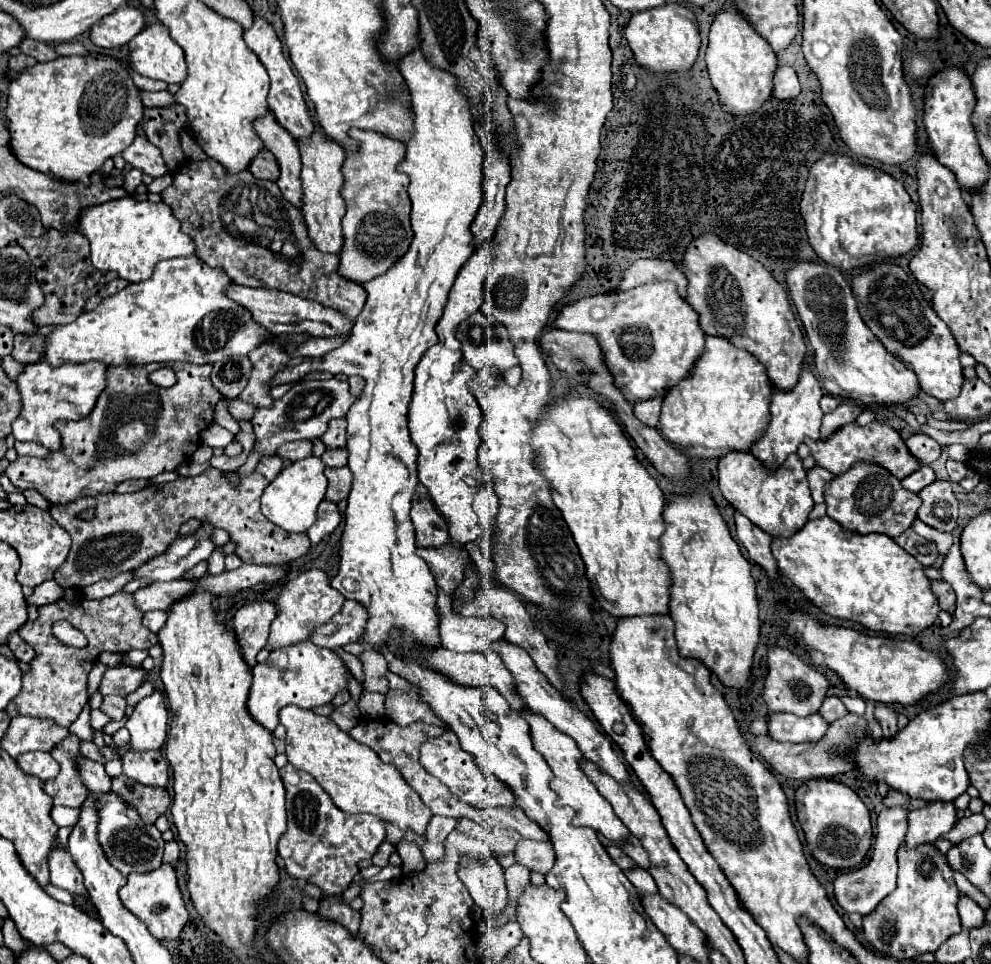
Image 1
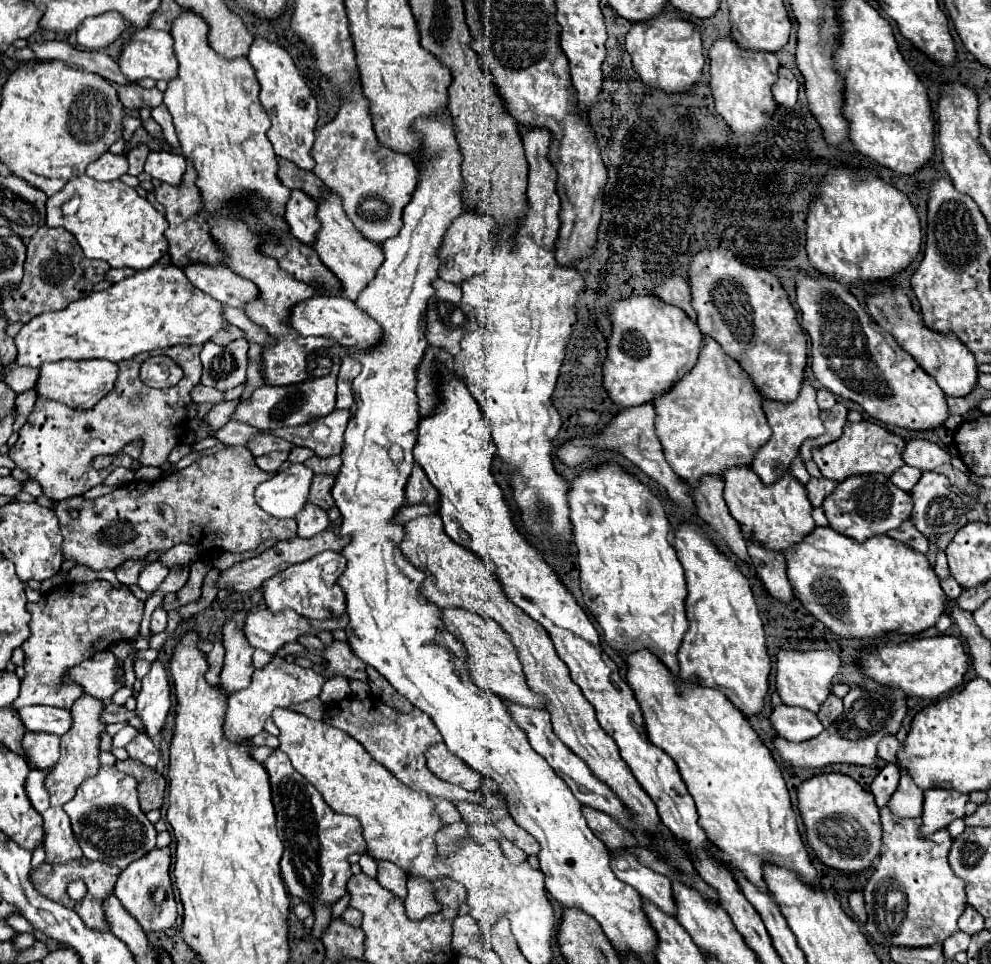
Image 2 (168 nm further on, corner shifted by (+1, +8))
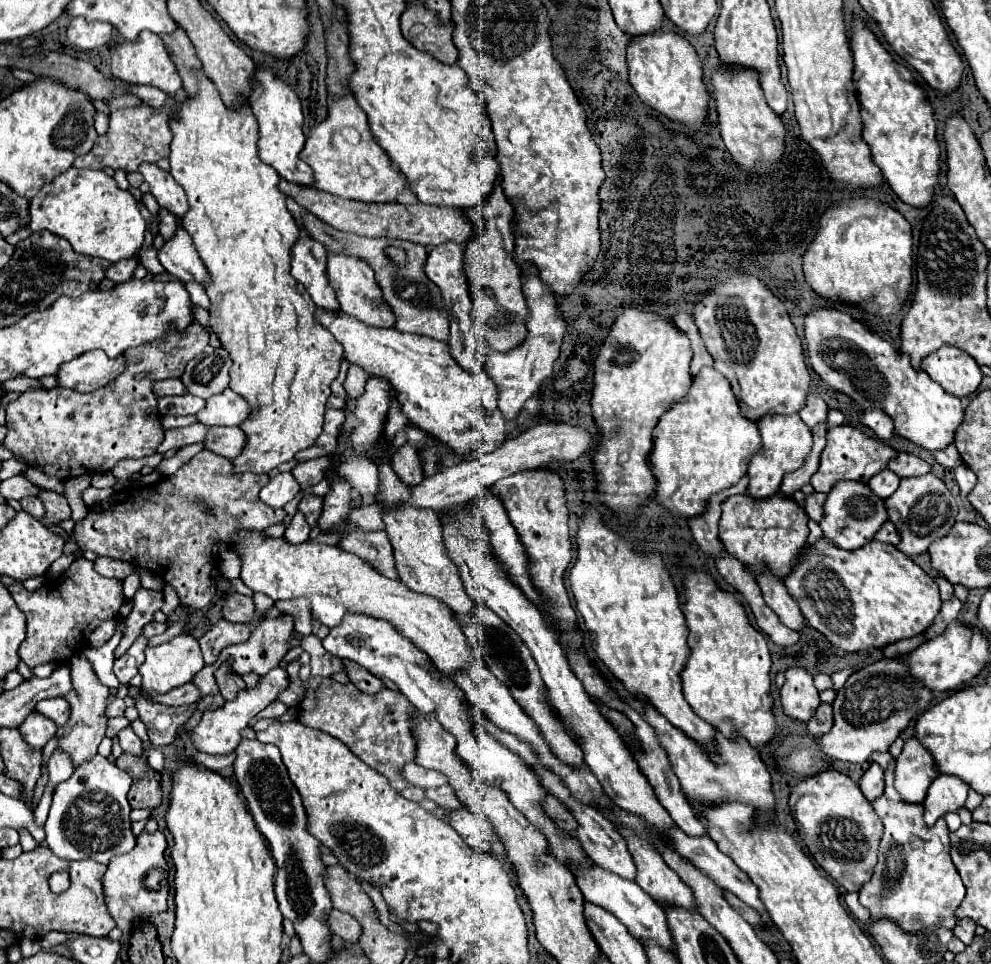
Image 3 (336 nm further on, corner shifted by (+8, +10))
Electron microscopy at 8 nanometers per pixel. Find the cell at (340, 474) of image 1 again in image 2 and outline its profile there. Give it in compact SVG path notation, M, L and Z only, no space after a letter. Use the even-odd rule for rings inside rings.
M315 476L311 482L311 490L309 490L309 502L323 508L323 510L331 510L335 506L333 496L331 496L331 486L335 484L335 476Z

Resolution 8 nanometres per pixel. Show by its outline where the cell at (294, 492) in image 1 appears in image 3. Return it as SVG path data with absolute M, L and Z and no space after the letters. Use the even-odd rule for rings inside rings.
M280 472L260 490L260 500L272 508L282 508L300 492L300 484L290 472Z

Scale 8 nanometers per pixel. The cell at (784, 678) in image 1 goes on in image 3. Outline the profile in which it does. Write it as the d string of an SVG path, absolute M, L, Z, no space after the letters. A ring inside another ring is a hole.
M790 666L786 668L784 676L786 682L780 690L780 702L784 712L790 718L808 722L820 704L818 688L814 686L812 674L802 666Z

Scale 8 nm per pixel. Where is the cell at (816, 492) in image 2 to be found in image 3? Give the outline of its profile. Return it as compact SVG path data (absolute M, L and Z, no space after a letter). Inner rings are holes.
M812 492L812 494L806 496L804 510L816 522L822 518L822 504L824 504L824 500L826 500L826 494L822 494L822 492Z

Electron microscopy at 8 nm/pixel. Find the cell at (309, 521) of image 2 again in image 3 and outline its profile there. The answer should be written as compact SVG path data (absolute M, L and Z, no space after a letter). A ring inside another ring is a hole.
M296 512L294 518L292 518L292 524L286 528L284 532L284 538L290 542L290 544L300 544L300 542L306 542L308 536L310 536L310 524L304 520L304 514Z

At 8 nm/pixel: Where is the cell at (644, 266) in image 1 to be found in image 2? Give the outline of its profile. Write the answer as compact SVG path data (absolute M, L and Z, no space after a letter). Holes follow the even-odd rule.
M673 276L669 278L667 282L663 282L661 286L655 288L655 294L667 302L667 304L673 304L677 308L681 308L685 314L689 314L689 318L695 322L697 320L697 314L695 310L691 308L691 292L689 292L689 282L679 278L679 276Z

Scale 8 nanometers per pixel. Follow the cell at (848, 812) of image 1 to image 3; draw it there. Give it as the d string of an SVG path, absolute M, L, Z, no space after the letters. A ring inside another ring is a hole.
M826 770L796 784L788 804L800 838L814 860L848 892L858 892L872 878L882 838L882 822L856 782L842 772Z

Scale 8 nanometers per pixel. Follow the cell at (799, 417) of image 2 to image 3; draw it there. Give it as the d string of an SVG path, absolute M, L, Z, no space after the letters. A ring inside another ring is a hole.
M798 414L792 416L762 416L758 420L760 436L762 436L762 448L758 454L752 456L748 464L748 494L754 498L766 498L778 492L780 482L786 472L792 472L804 464L804 458L808 450L812 448L812 432L810 428L800 420Z

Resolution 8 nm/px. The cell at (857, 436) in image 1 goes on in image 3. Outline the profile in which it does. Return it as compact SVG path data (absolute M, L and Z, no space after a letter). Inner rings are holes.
M842 424L842 426L828 430L828 442L826 442L826 448L820 456L820 466L810 482L816 492L830 492L830 488L838 480L868 482L876 472L886 468L888 460L892 460L896 456L898 456L898 452L894 448L890 448L886 442L866 436L862 430L858 430L850 424Z

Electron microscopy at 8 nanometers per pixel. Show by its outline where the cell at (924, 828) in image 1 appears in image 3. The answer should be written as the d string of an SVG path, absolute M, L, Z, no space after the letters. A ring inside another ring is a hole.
M938 776L932 780L924 798L924 822L936 824L936 820L948 812L956 812L964 806L968 786L956 776Z

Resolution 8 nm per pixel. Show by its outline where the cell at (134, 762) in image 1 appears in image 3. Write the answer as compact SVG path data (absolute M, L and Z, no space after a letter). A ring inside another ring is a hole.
M130 726L124 728L124 732L118 732L118 738L120 738L120 746L122 746L124 752L134 754L134 756L142 756L144 754L142 740L134 734L134 730Z

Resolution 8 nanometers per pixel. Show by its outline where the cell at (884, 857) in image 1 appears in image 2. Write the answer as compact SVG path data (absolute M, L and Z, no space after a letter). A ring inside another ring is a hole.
M901 768L899 788L895 790L895 794L887 806L899 820L915 818L923 810L923 790L913 782L913 778L903 768Z

